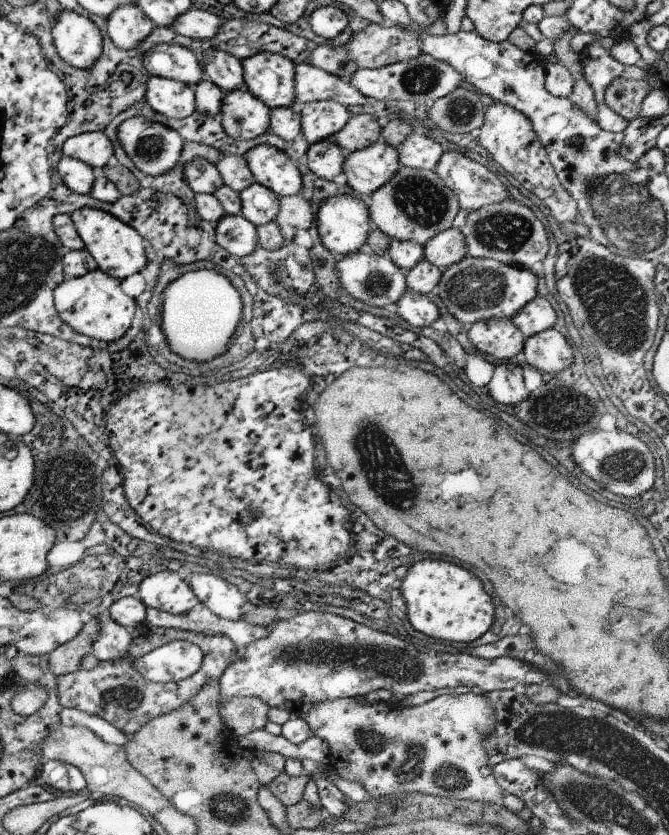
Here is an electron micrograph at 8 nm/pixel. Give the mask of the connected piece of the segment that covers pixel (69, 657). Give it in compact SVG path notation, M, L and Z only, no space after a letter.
M93 617L72 640L62 643L48 654L50 670L52 670L52 660L56 662L54 664L56 672L58 670L74 672L74 670L81 668L82 657L92 653L93 642L98 638L100 630L99 622L100 620L97 617Z

